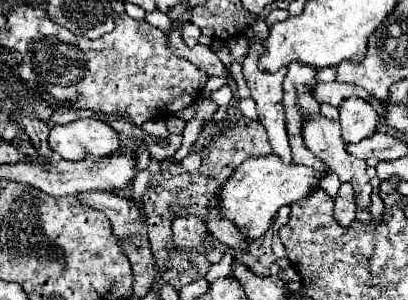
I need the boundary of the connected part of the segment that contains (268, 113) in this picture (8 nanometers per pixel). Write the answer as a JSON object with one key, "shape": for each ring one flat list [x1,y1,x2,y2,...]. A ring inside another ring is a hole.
{"shape":[[255,42,251,48,249,48,249,54,243,62,243,76,247,80,247,86,251,90,251,96,255,98,257,102,257,112,259,112,259,120,269,136,269,144,271,144,271,150,275,156,279,156,279,160,283,164,289,164,291,162,291,148,289,148,289,138,287,138,287,128,285,128,285,112,283,112,283,78,287,74,285,68,281,68,281,72,275,72,275,74,265,74,265,72,257,72,257,52,261,52,261,42]]}

